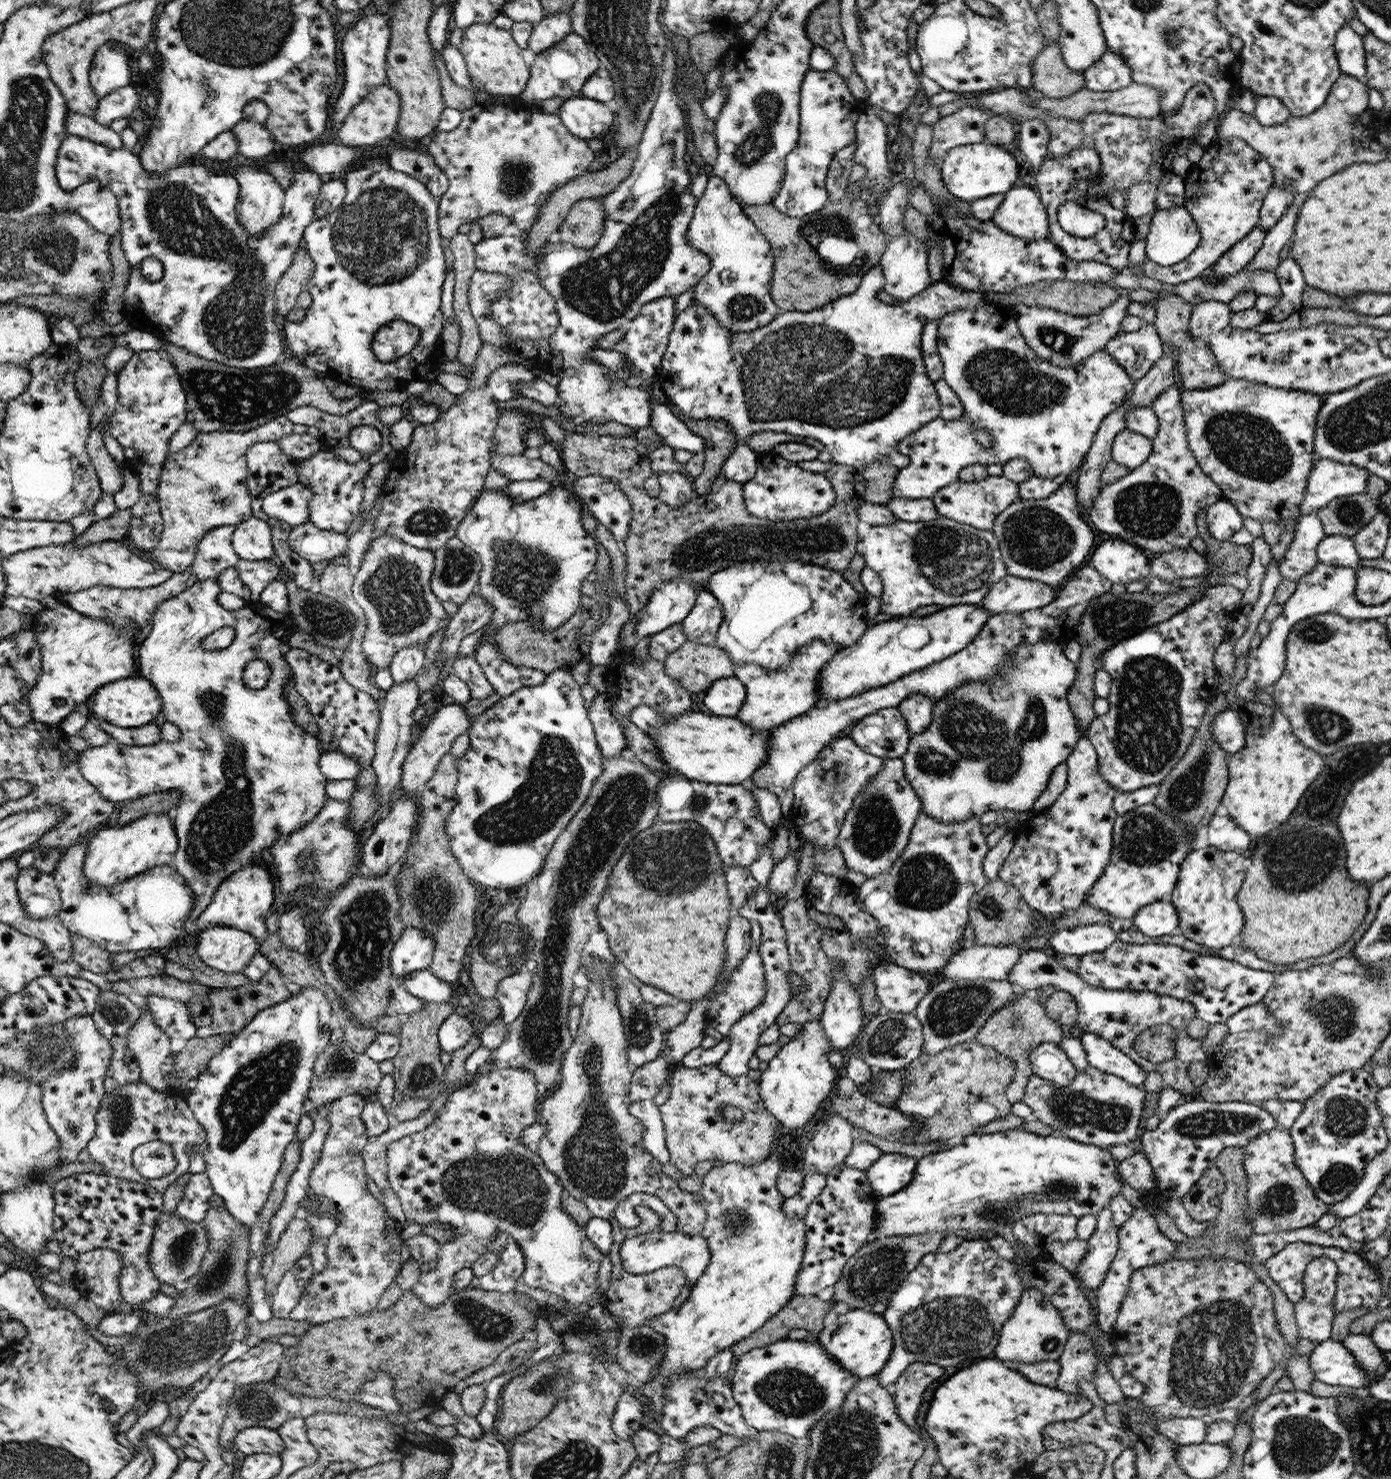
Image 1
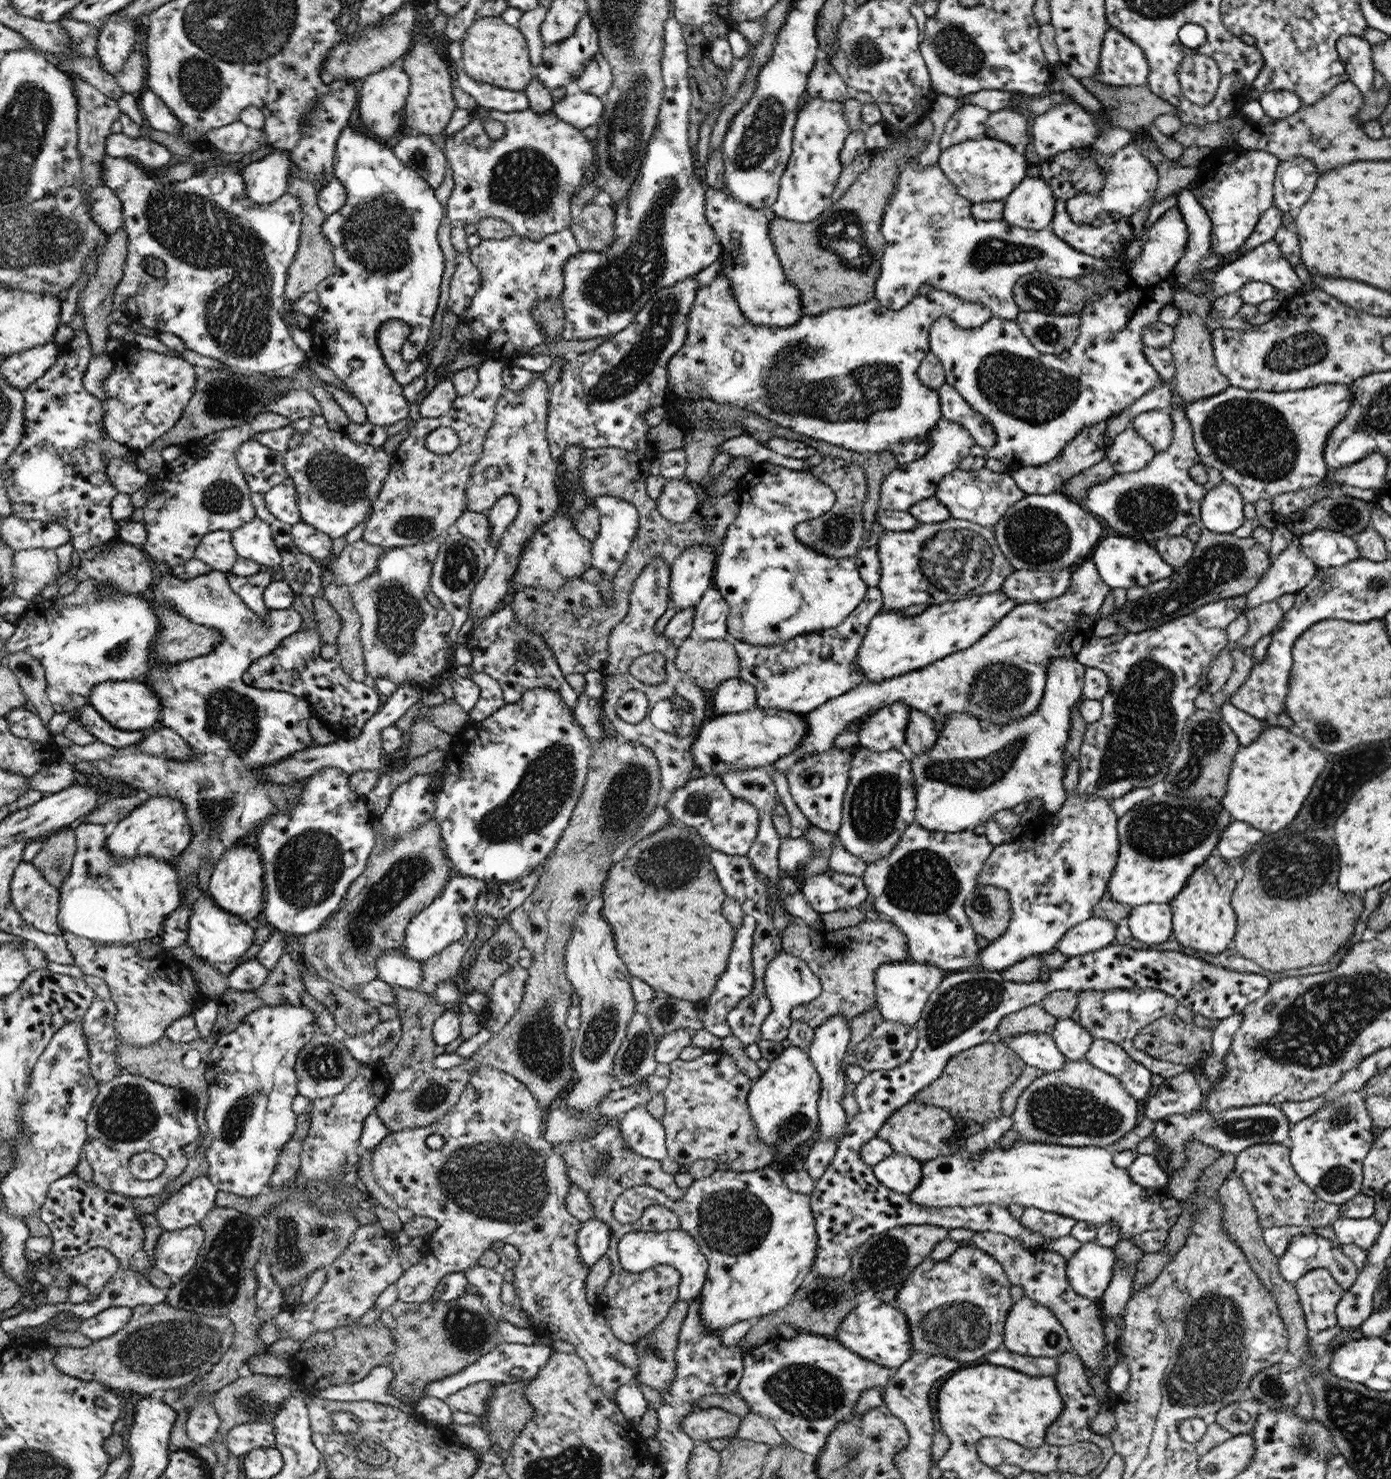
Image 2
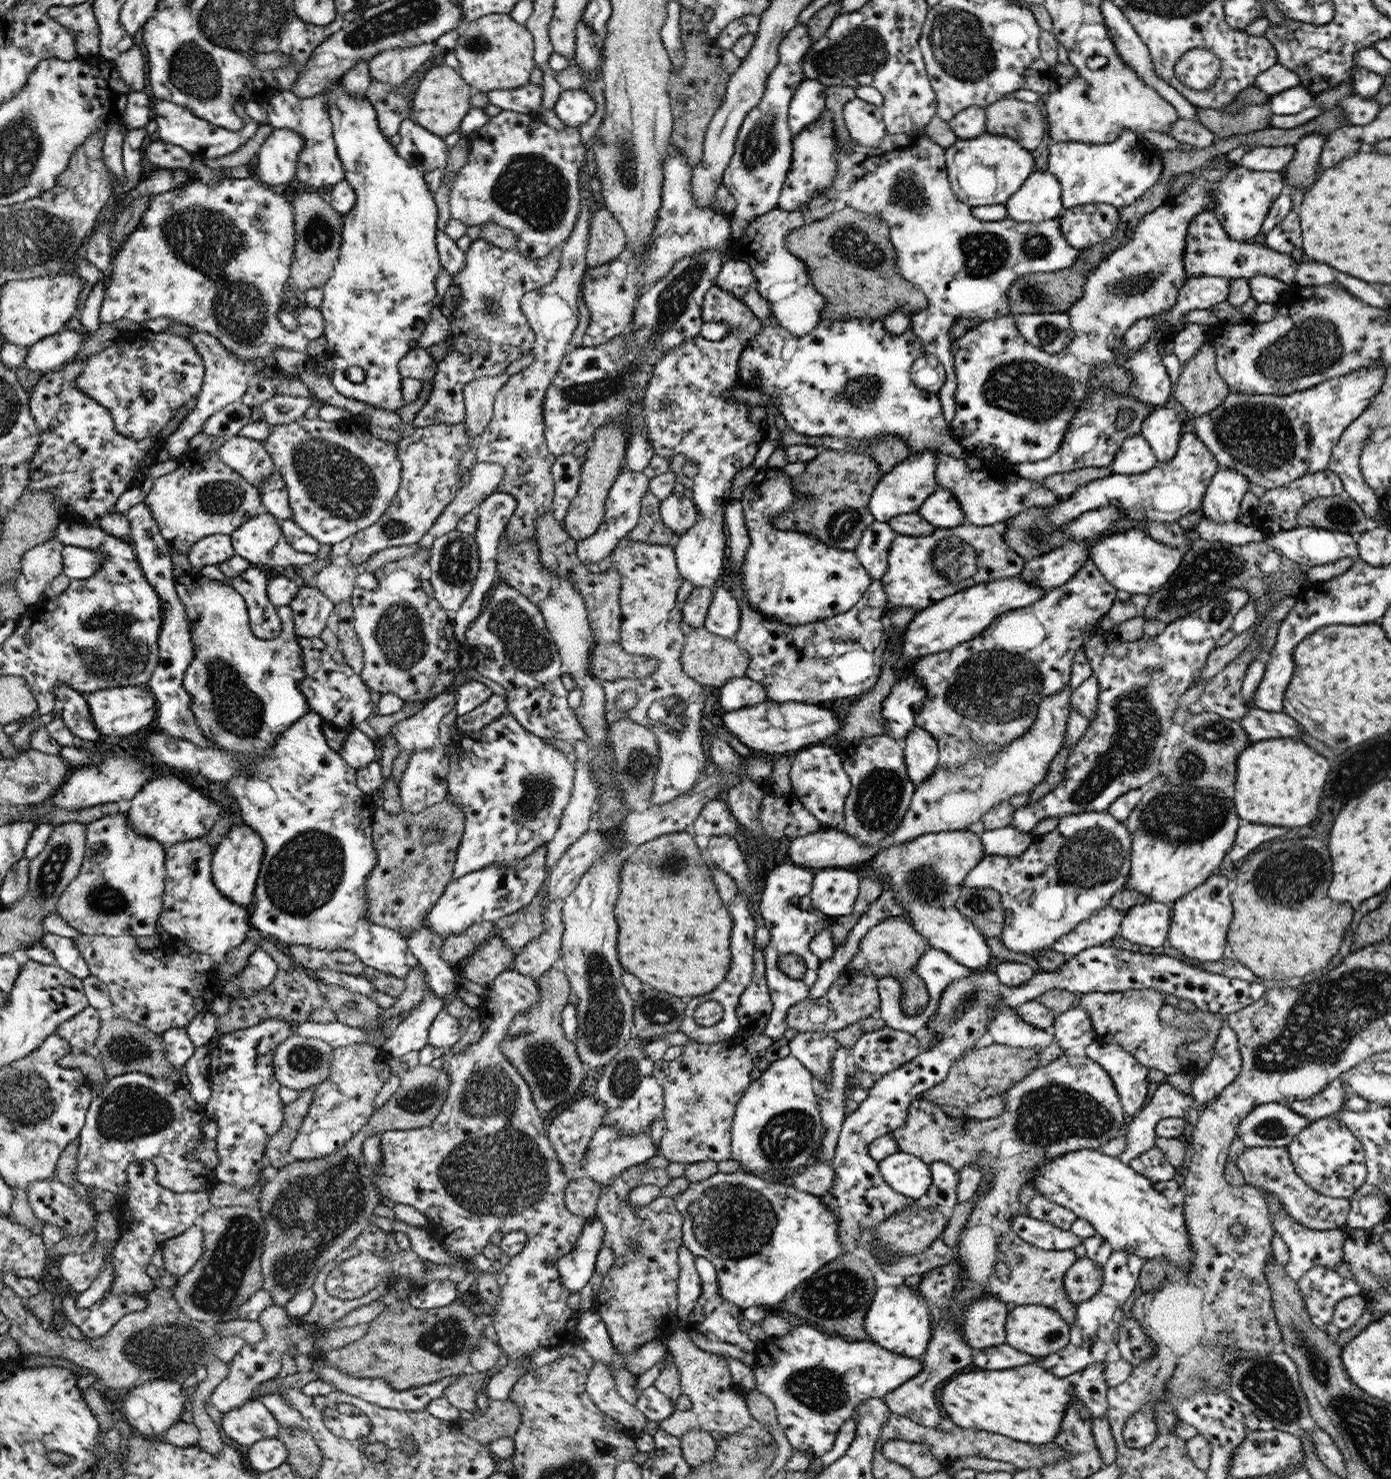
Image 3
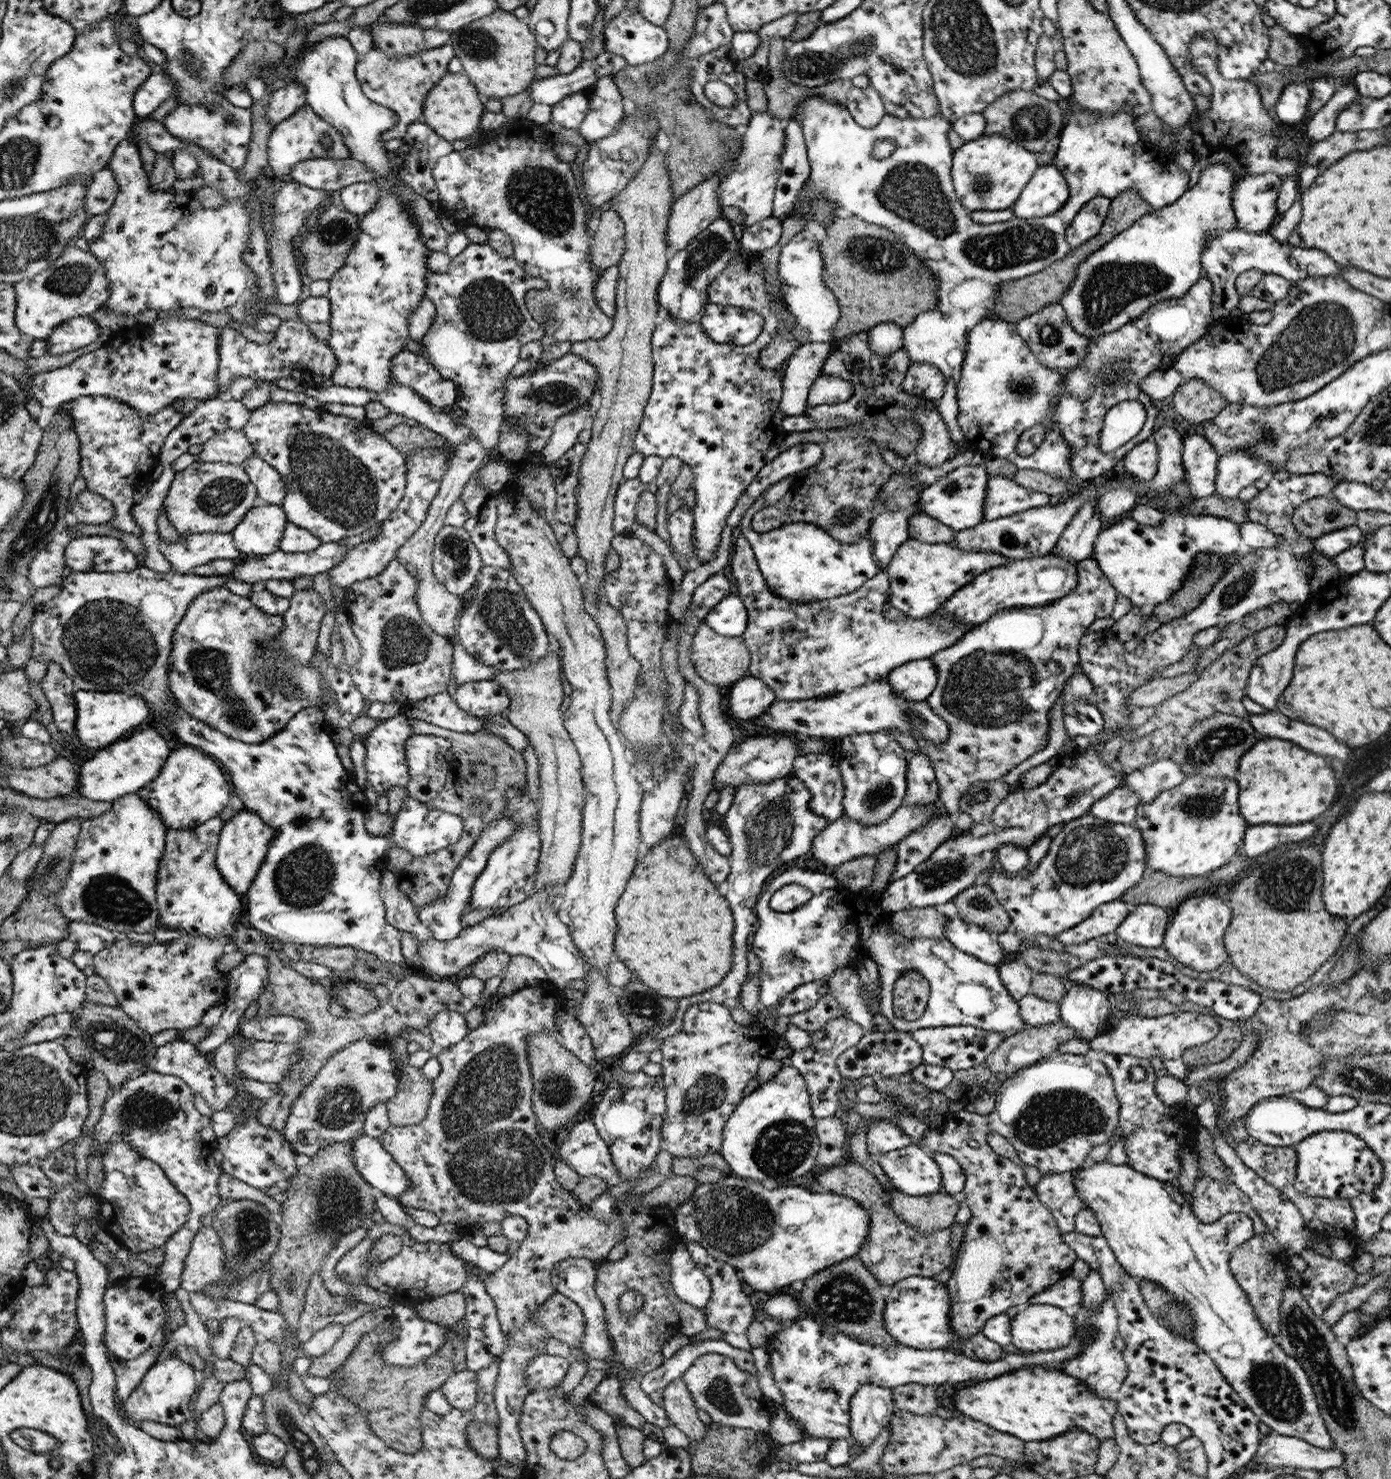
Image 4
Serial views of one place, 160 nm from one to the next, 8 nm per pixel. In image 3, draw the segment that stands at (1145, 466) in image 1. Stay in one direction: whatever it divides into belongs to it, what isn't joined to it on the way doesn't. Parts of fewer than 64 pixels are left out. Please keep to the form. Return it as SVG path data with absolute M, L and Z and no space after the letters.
M1193 432L1182 433L1178 450L1175 452L1173 459L1170 459L1168 462L1157 461L1150 470L1142 474L1121 475L1113 472L1106 478L1099 478L1098 480L1093 480L1088 484L1082 485L1067 500L1060 500L1051 506L1051 510L1047 514L1047 521L1053 526L1053 532L1061 531L1067 522L1080 516L1082 513L1089 510L1096 510L1098 507L1115 506L1121 512L1122 520L1130 520L1130 522L1136 524L1135 528L1144 532L1147 532L1148 525L1151 522L1176 523L1179 518L1201 508L1204 493L1212 477L1218 472L1219 467L1212 452L1206 448L1206 445Z

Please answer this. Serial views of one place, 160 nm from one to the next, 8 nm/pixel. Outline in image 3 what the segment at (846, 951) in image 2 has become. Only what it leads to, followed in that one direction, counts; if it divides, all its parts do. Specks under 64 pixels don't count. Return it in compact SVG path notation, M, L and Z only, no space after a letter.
M904 916L885 918L873 926L861 938L858 952L835 978L829 991L820 998L804 999L789 1008L789 1028L798 1033L824 1032L834 1034L857 1023L858 1020L880 1013L881 999L878 996L882 978L896 978L902 986L902 1010L907 1015L917 1015L927 1008L930 995L921 976L915 974L920 957L926 955L927 942L918 934L911 920Z

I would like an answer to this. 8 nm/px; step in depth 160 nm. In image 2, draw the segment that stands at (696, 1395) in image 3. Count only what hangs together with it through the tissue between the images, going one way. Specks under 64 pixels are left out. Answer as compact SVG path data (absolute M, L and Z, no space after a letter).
M720 1407L695 1409L684 1417L681 1428L695 1442L732 1437L740 1426L741 1417Z

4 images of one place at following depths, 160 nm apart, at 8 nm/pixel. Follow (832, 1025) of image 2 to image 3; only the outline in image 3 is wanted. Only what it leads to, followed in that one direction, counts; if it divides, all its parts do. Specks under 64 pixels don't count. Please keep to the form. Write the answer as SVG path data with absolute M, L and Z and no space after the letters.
M824 1032L798 1033L788 1042L791 1056L800 1060L824 1085L830 1081L830 1063L834 1060L838 1044L833 1034Z

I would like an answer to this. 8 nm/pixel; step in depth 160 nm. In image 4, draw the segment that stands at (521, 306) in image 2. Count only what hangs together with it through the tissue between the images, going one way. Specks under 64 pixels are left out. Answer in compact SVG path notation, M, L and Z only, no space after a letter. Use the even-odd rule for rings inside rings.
M471 242L458 256L451 259L446 272L433 272L430 268L427 270L426 296L436 307L436 318L426 336L419 341L423 347L419 354L434 365L438 376L457 384L462 397L446 413L456 424L462 424L472 430L488 453L498 444L500 424L505 415L505 378L519 362L522 346L526 342L540 340L546 334L543 326L534 320L525 304L527 294L532 291L544 291L545 286L546 281L526 272L513 256L503 257L487 242ZM458 410L465 412L461 419L455 417Z

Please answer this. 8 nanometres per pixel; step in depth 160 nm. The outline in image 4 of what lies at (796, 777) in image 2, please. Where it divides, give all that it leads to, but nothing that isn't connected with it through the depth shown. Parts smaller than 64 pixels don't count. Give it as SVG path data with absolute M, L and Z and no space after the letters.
M828 753L798 755L791 772L812 792L812 809L818 816L834 822L845 814L845 784L836 756Z

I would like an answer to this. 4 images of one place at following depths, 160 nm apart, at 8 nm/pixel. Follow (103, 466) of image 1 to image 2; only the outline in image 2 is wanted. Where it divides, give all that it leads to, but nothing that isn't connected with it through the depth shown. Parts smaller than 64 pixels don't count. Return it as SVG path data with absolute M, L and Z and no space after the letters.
M108 457L105 473L120 494L132 495L143 488L148 481L153 481L145 470L140 472L135 463L122 458Z

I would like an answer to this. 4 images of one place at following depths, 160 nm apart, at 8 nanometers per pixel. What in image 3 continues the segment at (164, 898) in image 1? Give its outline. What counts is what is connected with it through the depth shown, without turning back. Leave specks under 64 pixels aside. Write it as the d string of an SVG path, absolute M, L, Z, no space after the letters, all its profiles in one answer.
M124 813L104 816L85 825L85 857L79 873L60 895L56 912L77 932L84 935L152 936L158 935L158 919L163 909L163 894L167 884L165 846L150 837L140 835L129 824Z

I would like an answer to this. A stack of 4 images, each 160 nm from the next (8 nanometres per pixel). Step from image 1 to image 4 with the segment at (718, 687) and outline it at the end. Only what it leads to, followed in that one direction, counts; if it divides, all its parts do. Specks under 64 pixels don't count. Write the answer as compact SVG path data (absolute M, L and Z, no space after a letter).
M747 674L729 686L728 706L740 720L750 721L763 715L770 704L776 702L776 694L764 681Z

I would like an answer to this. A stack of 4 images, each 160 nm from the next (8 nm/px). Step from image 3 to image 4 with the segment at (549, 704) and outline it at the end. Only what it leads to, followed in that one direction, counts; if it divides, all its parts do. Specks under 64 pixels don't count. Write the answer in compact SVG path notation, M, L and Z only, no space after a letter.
M483 566L474 588L464 598L464 607L459 614L458 622L456 639L459 644L468 651L470 656L474 657L478 664L491 666L498 673L520 671L521 668L539 662L550 651L547 630L540 614L530 605L525 590L517 584L515 577L509 570Z

